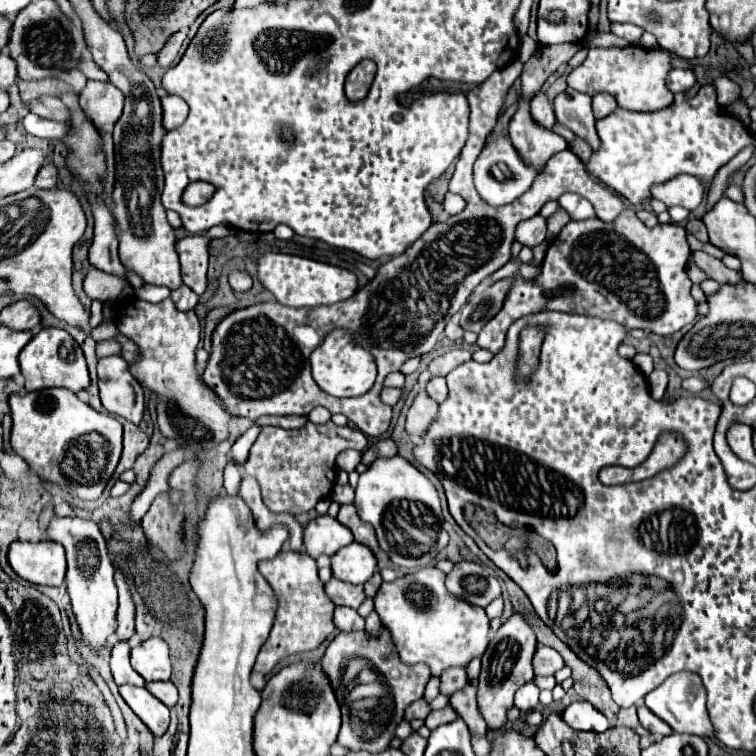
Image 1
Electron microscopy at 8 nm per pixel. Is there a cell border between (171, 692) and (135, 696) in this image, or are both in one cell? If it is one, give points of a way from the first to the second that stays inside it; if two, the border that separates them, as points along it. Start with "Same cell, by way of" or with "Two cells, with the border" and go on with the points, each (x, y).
Two cells, with the border (146, 686), (146, 689), (154, 697), (157, 697), (157, 700), (161, 701), (161, 704), (169, 708)

